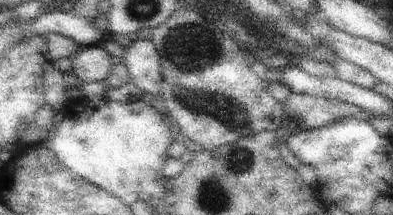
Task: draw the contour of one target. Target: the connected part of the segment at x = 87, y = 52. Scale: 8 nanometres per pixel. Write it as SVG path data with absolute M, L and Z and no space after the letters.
M102 45L81 48L73 57L74 80L77 83L107 81L115 66L114 59Z

